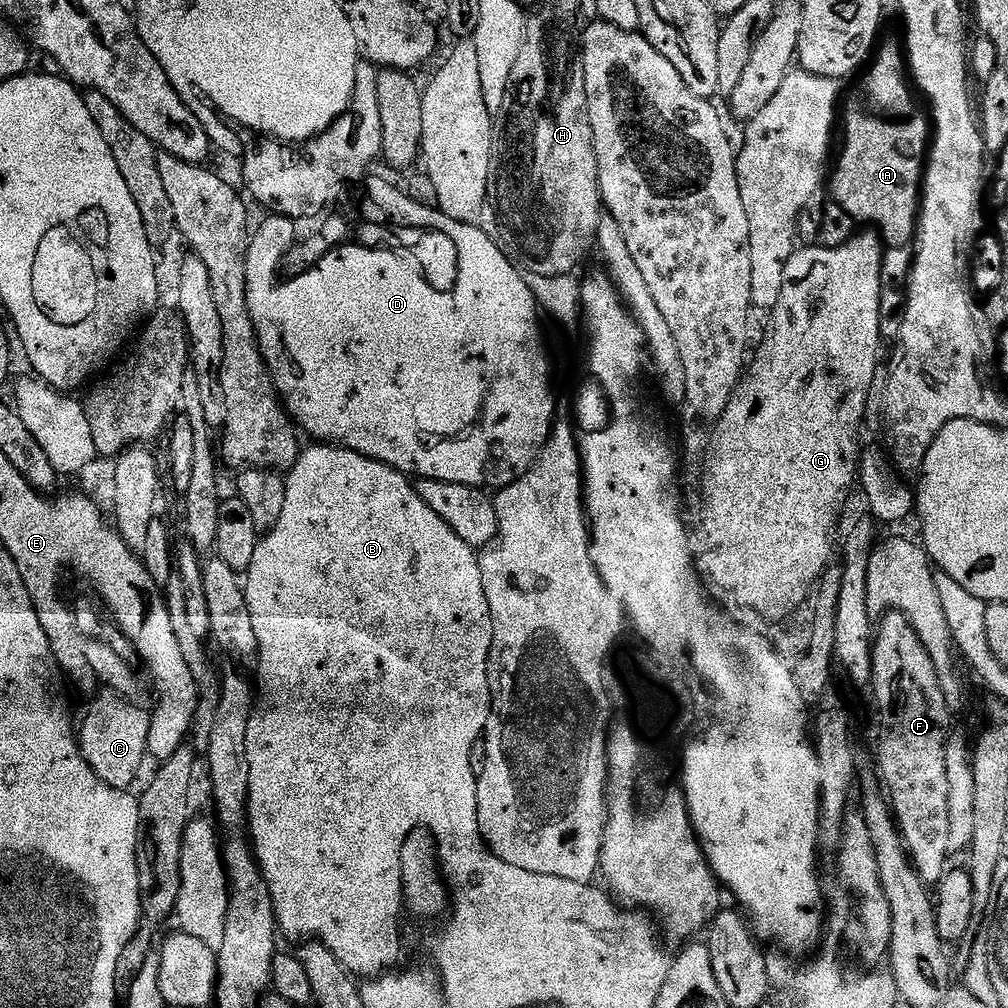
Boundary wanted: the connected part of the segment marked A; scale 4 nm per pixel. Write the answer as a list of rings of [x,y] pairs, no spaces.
[[[852,108],[852,116],[842,116],[844,145],[836,160],[836,169],[831,169],[831,199],[838,207],[853,217],[856,222],[866,220],[882,237],[888,248],[907,248],[917,239],[918,217],[922,207],[922,181],[926,171],[926,157],[930,151],[930,120],[912,120],[912,124],[880,124],[880,120],[868,120]]]

